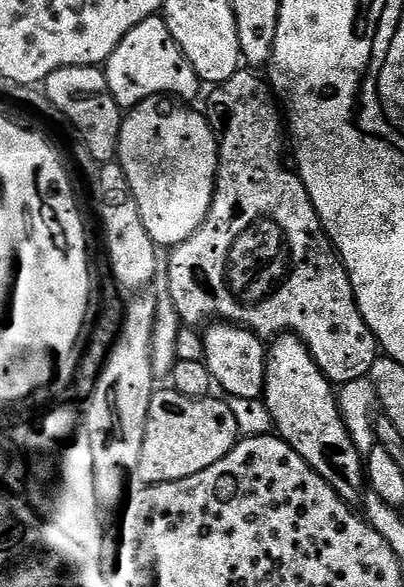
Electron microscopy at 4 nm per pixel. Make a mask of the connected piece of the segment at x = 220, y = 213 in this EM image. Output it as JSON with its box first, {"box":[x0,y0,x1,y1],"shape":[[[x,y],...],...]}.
{"box":[167,69,379,385],"shape":[[[242,69],[237,71],[230,79],[216,84],[215,89],[209,95],[209,111],[207,118],[209,126],[219,135],[219,166],[217,169],[217,185],[213,192],[213,204],[209,210],[209,216],[203,221],[203,225],[187,241],[183,241],[179,246],[172,248],[169,255],[169,288],[167,293],[172,297],[174,305],[181,317],[182,324],[201,323],[208,324],[210,321],[221,320],[227,323],[235,323],[249,328],[255,334],[262,337],[276,337],[282,333],[292,333],[309,346],[313,360],[319,365],[329,381],[335,385],[344,385],[351,381],[366,378],[379,358],[379,344],[371,333],[367,321],[363,321],[363,313],[359,313],[359,305],[355,301],[353,286],[349,280],[347,269],[343,265],[341,256],[337,254],[337,249],[333,242],[329,240],[329,235],[321,224],[319,213],[303,185],[301,176],[296,170],[287,168],[281,164],[281,127],[283,131],[283,111],[271,90],[270,84],[264,78],[256,75],[256,70]]]}

